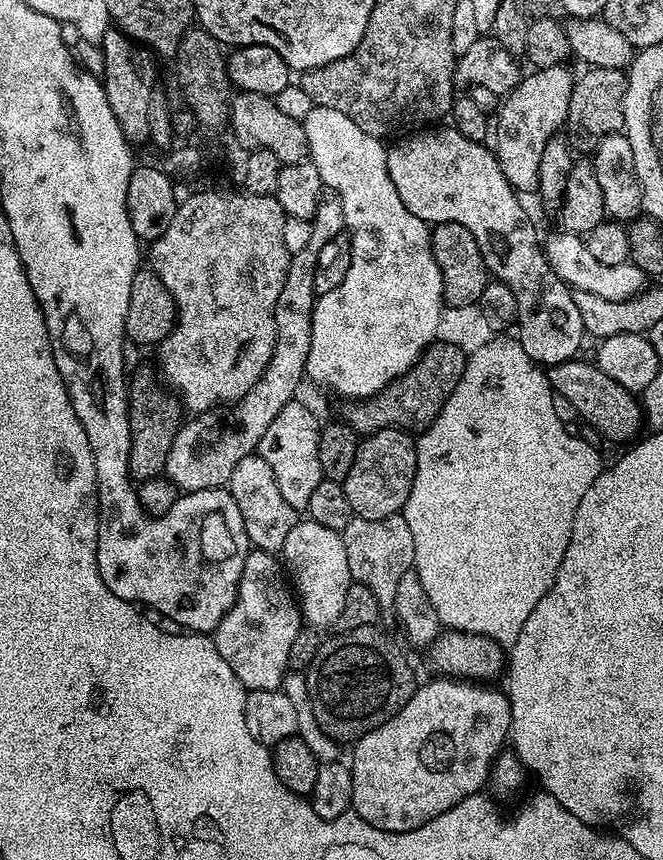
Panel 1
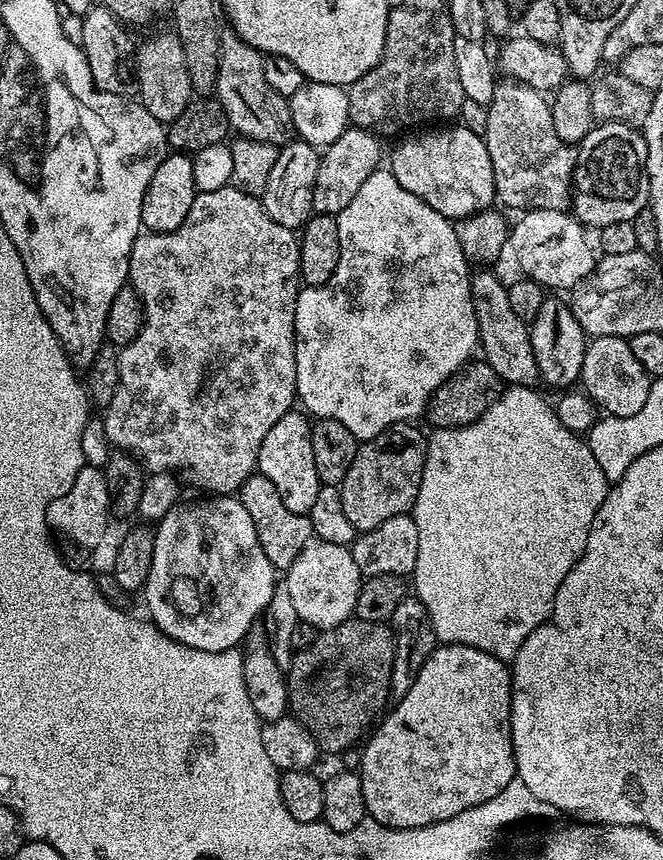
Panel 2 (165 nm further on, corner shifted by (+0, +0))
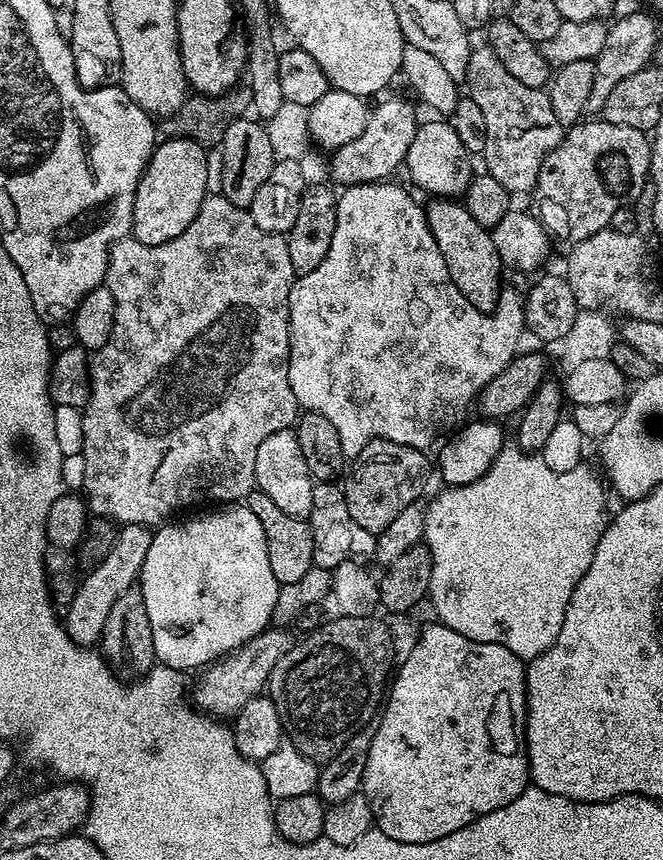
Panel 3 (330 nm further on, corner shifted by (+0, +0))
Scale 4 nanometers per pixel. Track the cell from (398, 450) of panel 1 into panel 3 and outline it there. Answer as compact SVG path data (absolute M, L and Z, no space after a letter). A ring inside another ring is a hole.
M372 440L351 461L342 480L346 506L354 522L362 530L380 533L406 510L406 506L417 503L424 492L424 483L428 480L428 460L423 451L410 446L402 446L389 440Z

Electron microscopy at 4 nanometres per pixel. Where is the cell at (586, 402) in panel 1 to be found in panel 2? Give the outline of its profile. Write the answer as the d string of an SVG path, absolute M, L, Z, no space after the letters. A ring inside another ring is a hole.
M476 270L471 273L472 305L478 318L480 335L479 351L484 363L490 365L505 385L531 390L541 383L538 362L534 358L532 337L527 331L516 332L518 321L508 298L508 284L500 281L492 270Z

